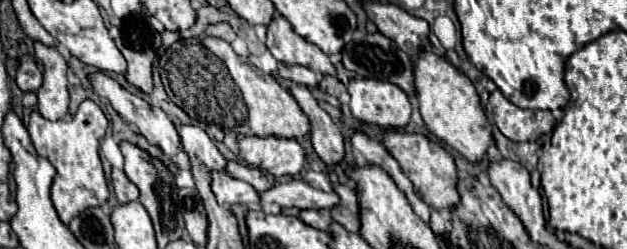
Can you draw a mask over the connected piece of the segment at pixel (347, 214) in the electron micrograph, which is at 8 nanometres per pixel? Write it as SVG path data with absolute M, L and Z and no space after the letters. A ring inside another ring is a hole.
M337 185L337 195L341 197L341 203L331 209L331 217L343 225L347 231L351 233L359 233L361 229L361 223L359 223L359 199L357 199L357 193L347 187L347 185Z

